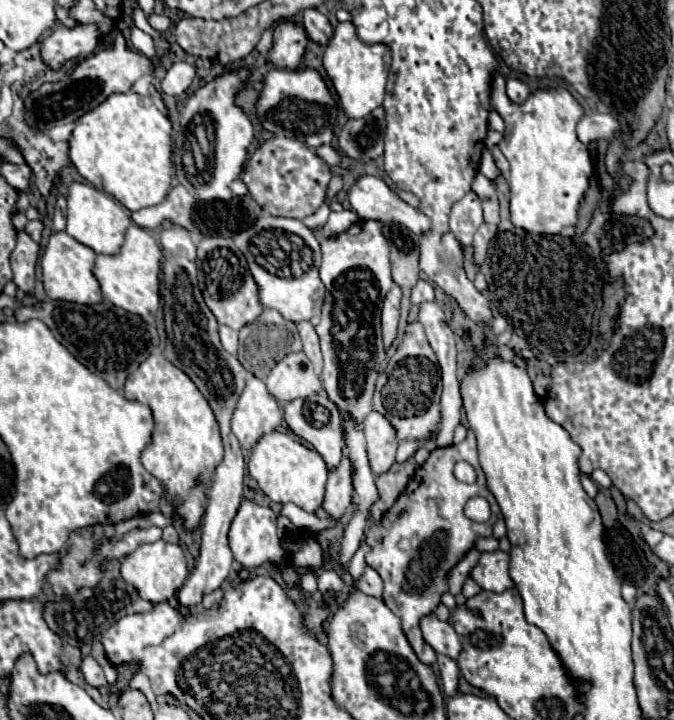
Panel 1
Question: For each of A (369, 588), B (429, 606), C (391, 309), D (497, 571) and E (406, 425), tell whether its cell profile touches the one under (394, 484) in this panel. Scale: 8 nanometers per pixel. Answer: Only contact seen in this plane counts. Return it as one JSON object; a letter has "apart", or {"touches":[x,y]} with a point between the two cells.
{"A":"apart","B":{"touches":[398,496]},"C":"apart","D":"apart","E":"apart"}

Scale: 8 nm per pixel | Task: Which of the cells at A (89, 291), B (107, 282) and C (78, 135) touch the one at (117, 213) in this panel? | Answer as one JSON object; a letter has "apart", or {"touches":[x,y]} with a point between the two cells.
{"A":{"touches":[80,242]},"B":{"touches":[121,245]},"C":{"touches":[109,194]}}

